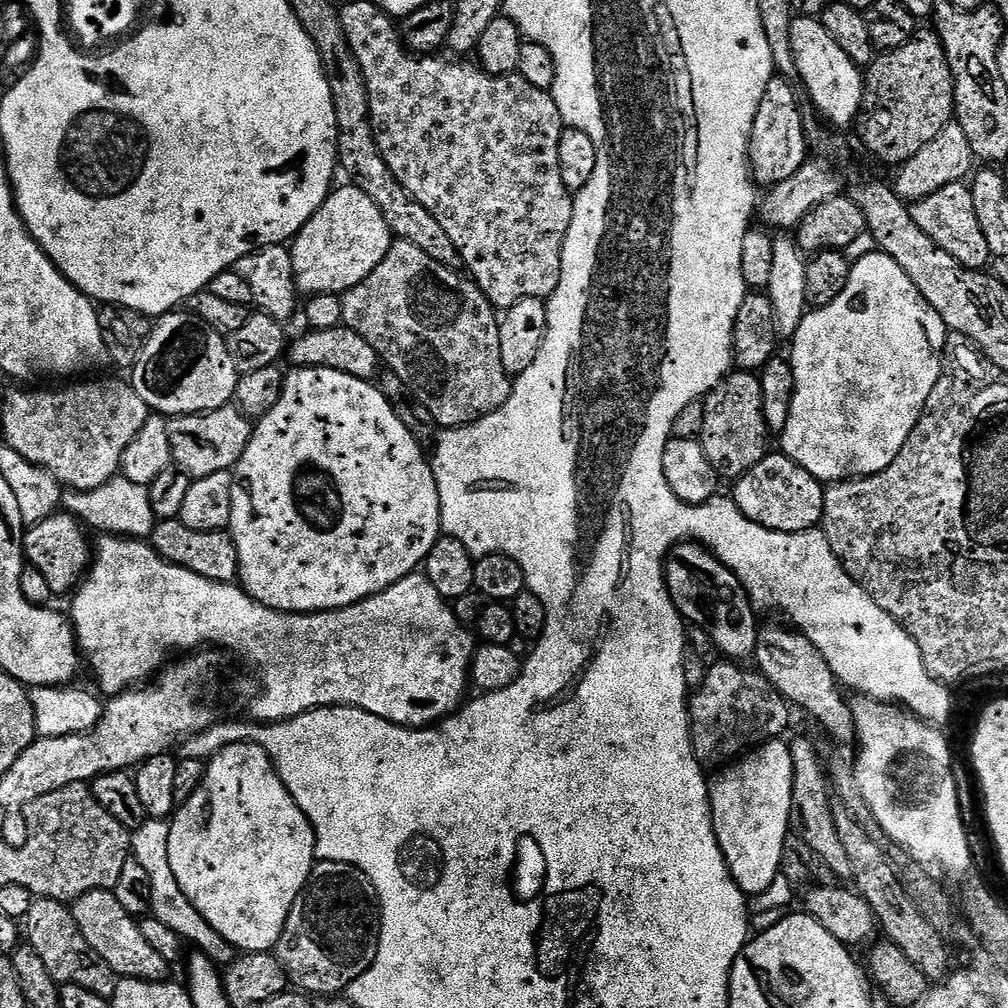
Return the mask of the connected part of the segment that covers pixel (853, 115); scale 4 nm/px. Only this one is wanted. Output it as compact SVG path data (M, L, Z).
M796 16L790 26L790 46L794 50L800 84L808 91L813 106L817 108L815 111L833 129L844 128L847 124L848 127L855 125L864 97L864 78L858 65L846 58L842 46L838 46L838 42L834 42L834 38L826 34L826 26L822 26L817 17Z

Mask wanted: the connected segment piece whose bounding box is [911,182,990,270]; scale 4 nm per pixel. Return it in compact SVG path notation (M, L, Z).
M967 183L947 184L942 190L930 194L930 198L922 198L911 205L914 222L918 222L925 234L930 234L946 254L953 256L963 268L984 270L989 267L988 255L990 246L986 246L986 238L982 235L982 226L978 226L978 214L974 214L974 198L972 189Z

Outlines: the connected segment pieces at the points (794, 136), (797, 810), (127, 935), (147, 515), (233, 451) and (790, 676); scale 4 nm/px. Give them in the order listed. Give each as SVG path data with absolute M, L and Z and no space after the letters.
M779 74L773 75L772 80L766 82L766 94L754 118L748 158L748 167L757 185L771 186L782 182L809 159L810 149L804 136L804 116L796 105L796 91L793 84Z
M800 736L796 741L788 744L790 758L794 762L794 782L792 783L792 815L794 824L799 835L803 836L806 846L834 870L837 881L851 881L850 861L846 855L846 849L842 847L842 841L838 839L838 830L832 817L834 807L833 797L830 795L830 782L826 777L826 768L820 765L820 756L816 753L816 748L807 740Z
M94 890L82 894L77 900L71 901L72 917L80 927L81 934L90 942L90 946L105 962L116 971L117 977L130 980L159 980L169 979L170 963L162 958L142 934L137 917L122 910L115 891Z
M122 474L116 475L110 482L98 486L94 490L65 491L62 508L67 515L76 517L81 524L89 529L97 528L97 533L125 538L151 537L152 530L158 523L147 487L138 482L130 482Z
M235 406L200 412L197 416L173 416L168 420L173 465L190 478L235 469L250 442L253 427L253 421Z
M772 624L769 628L759 629L754 660L755 663L760 663L760 675L770 682L770 686L774 686L774 690L780 692L789 705L796 707L797 704L802 711L809 712L838 743L851 745L856 739L856 727L851 705L847 699L844 701L845 693L840 681L812 641L784 628Z

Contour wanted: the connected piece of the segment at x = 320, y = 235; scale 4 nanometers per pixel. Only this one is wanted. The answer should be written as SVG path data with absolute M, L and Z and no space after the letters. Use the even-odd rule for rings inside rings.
M355 186L347 187L333 187L319 210L291 241L296 290L305 297L349 292L386 258L392 245L390 226L386 226L386 218L382 218L382 210L374 206L370 194Z

